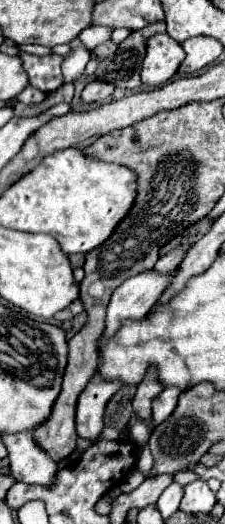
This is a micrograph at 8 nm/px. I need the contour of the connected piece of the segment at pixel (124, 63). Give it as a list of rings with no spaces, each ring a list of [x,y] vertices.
[[[165,21],[151,23],[141,31],[133,31],[111,59],[103,59],[97,69],[97,79],[109,81],[121,89],[137,89],[141,85],[141,63],[151,35],[165,33]]]

